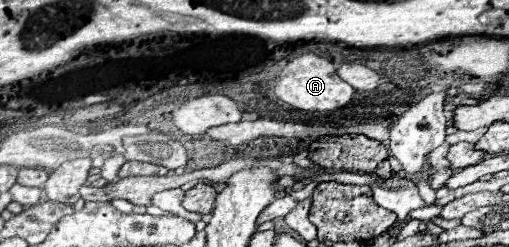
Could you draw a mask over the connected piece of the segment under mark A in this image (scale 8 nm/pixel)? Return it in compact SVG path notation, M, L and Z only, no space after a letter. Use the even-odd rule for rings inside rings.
M305 53L291 59L283 67L275 85L275 95L281 101L291 105L293 109L307 111L307 113L325 113L325 111L335 111L339 107L345 107L351 101L353 93L355 93L353 87L337 75L333 63L315 53Z

